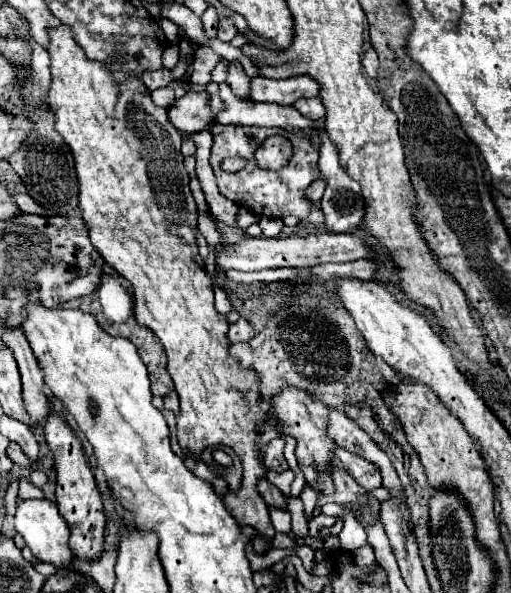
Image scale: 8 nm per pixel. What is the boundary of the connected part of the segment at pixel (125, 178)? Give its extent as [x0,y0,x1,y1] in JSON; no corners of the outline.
[47,25,275,553]

